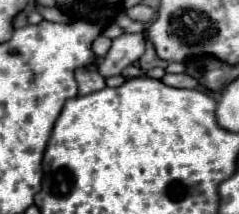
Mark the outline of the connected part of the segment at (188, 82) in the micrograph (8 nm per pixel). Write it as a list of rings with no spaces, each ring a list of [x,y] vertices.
[[[164,74],[162,82],[166,86],[174,86],[174,88],[196,88],[196,80],[188,74]]]

